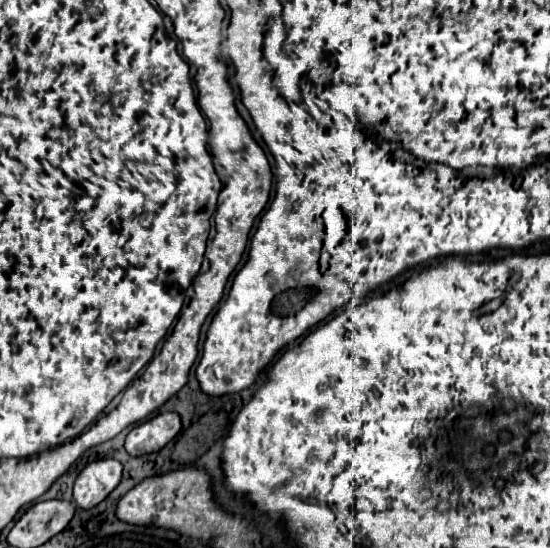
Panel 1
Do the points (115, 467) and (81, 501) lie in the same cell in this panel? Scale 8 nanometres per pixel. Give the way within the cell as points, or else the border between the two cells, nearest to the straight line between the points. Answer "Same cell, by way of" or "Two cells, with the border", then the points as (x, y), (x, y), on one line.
Same cell, by way of (103, 468), (91, 475), (91, 492), (84, 501)

